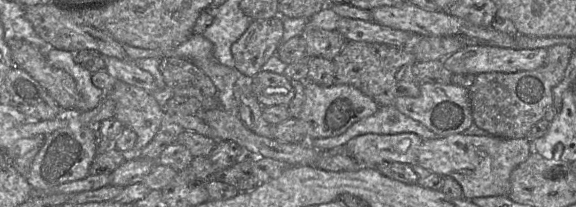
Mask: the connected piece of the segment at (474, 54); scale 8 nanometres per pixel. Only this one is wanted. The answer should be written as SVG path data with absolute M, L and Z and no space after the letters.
M467 45L443 59L443 65L452 74L515 73L541 67L547 55L546 48L513 49Z

